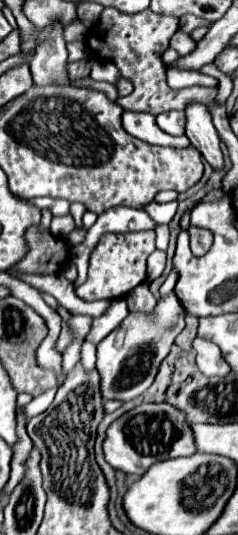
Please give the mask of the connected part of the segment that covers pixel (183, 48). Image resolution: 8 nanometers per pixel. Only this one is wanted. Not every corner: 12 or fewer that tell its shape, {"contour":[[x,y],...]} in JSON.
{"contour":[[179,30],[171,38],[171,48],[179,56],[189,54],[195,42],[189,34]]}

